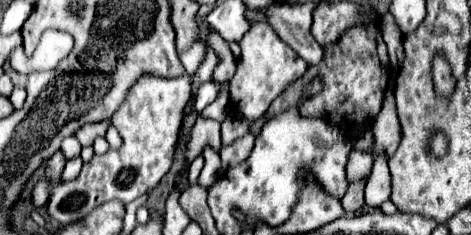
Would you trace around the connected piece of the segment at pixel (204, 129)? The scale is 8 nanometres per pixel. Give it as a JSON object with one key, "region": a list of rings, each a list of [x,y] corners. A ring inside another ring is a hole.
{"region":[[[198,116],[196,126],[192,128],[190,140],[186,142],[186,150],[184,150],[184,168],[188,168],[188,166],[192,164],[192,160],[204,152],[206,146],[210,146],[212,150],[220,152],[220,148],[222,148],[220,122],[216,122],[216,120],[204,120],[202,116]]]}

